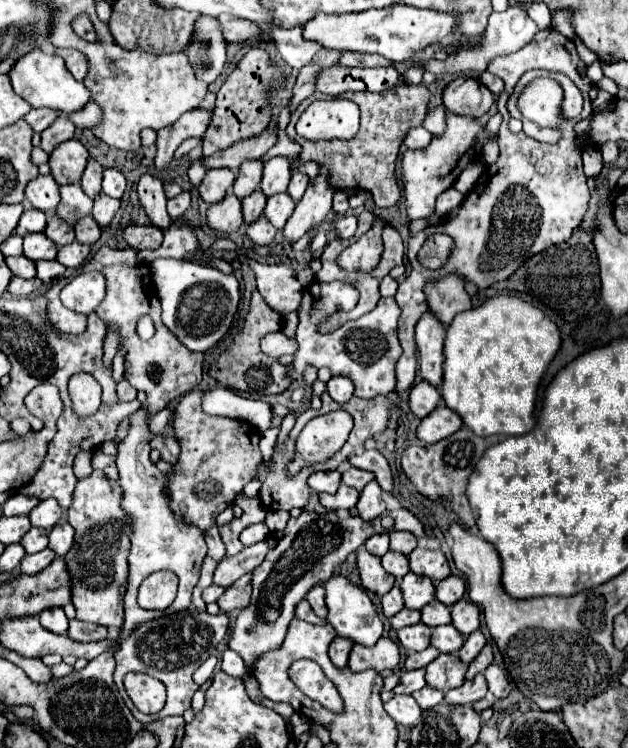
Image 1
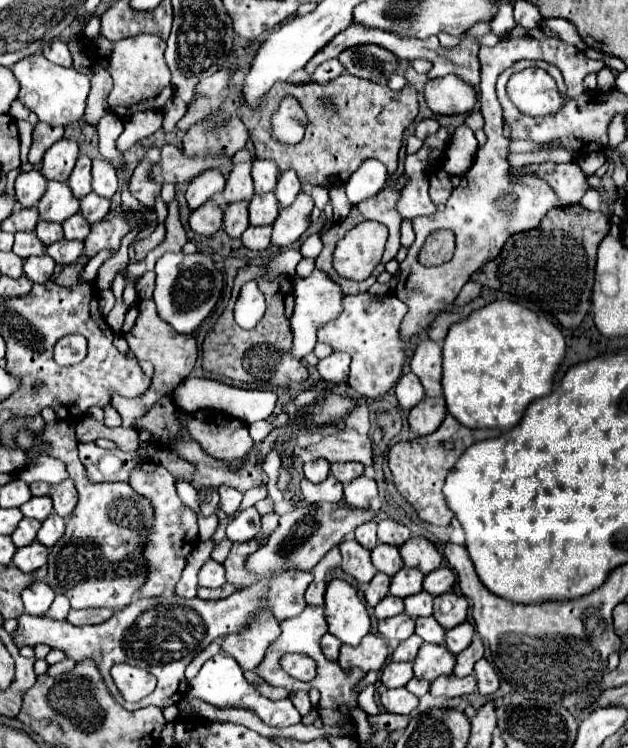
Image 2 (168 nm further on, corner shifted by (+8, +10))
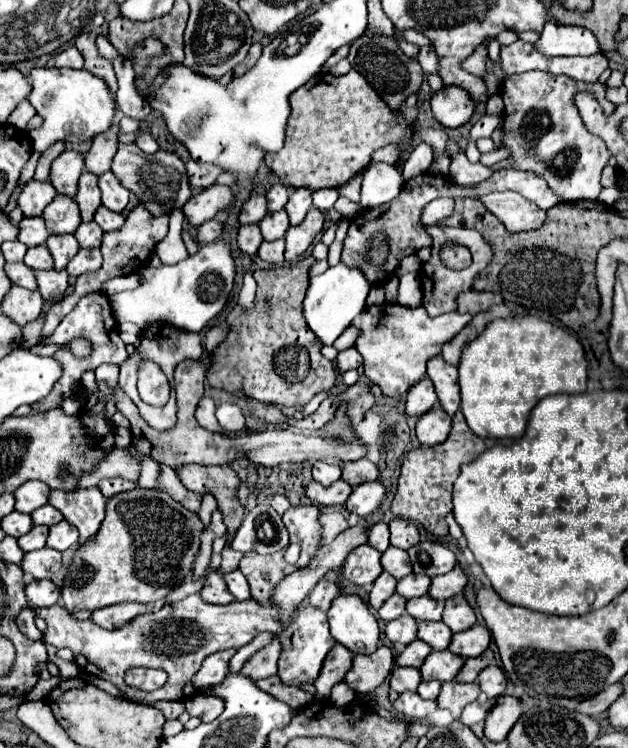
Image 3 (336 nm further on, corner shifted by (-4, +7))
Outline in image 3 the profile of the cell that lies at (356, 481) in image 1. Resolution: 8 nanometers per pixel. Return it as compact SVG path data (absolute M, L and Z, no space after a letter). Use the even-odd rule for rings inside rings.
M358 459L358 461L348 461L344 463L342 467L342 479L356 487L360 483L366 483L366 481L376 481L378 479L378 469L374 463L370 463L368 459Z

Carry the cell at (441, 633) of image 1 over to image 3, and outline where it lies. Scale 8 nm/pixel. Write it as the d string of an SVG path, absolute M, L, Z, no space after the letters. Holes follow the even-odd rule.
M420 621L418 623L418 639L428 643L434 651L448 649L450 637L452 637L452 631L448 631L448 627L444 627L442 621Z

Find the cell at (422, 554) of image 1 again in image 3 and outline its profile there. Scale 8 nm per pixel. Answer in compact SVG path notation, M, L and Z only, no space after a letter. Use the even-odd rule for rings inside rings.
M434 541L416 543L414 547L408 549L408 555L410 555L414 573L422 573L422 575L430 575L430 577L452 571L452 567L456 563L454 553L448 547L434 543Z

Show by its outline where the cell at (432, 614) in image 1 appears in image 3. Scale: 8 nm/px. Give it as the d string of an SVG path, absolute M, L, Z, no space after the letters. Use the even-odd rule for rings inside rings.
M430 595L412 599L406 603L406 613L412 615L416 621L440 621L442 609L444 609L444 603L432 599Z

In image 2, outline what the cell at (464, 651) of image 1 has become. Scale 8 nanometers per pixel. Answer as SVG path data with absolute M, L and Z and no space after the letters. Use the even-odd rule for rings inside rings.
M464 622L452 630L446 632L446 648L454 654L460 654L474 638L474 626L470 622Z

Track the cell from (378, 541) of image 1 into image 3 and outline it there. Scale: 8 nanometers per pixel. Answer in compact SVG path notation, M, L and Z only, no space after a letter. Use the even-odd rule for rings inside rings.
M380 521L380 523L374 523L372 529L368 531L368 543L370 543L374 549L378 549L378 551L386 551L386 549L388 549L388 545L390 545L388 537L390 537L388 525L382 523L382 521Z

